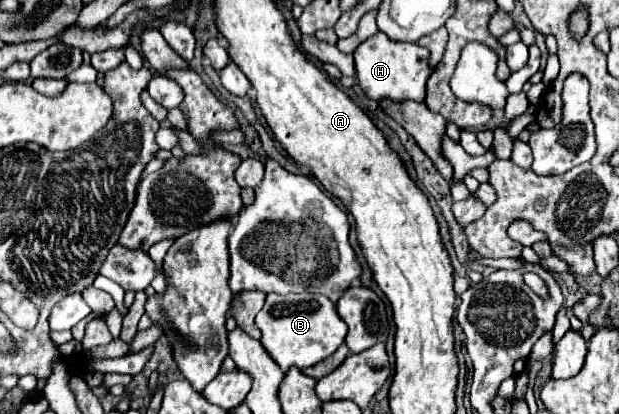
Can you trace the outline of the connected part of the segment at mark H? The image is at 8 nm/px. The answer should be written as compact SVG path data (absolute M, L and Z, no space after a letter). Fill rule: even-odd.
M377 32L375 36L371 36L363 44L359 44L357 50L353 52L353 56L355 56L357 84L367 94L367 98L371 98L375 102L381 102L381 100L423 102L425 100L427 80L435 70L429 64L427 48L421 48L417 42L397 44L395 40L389 40L389 36L385 36L383 32Z

